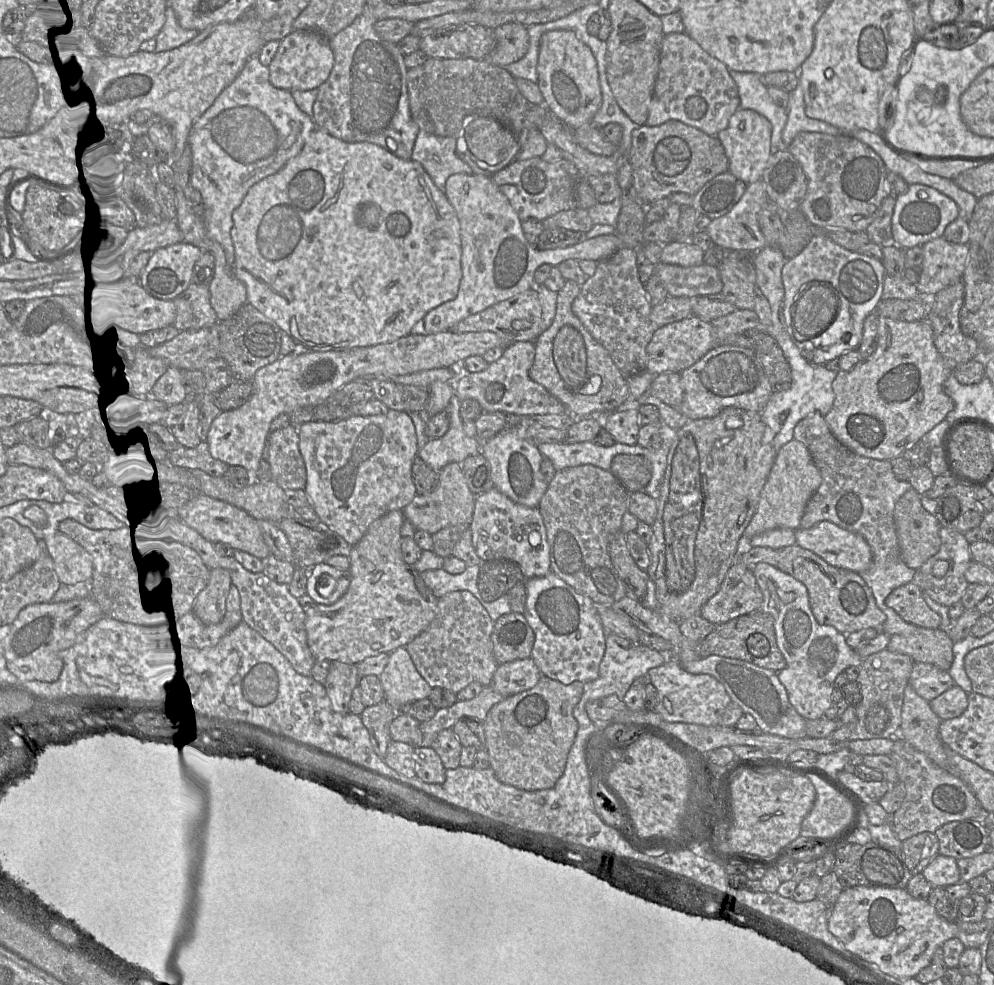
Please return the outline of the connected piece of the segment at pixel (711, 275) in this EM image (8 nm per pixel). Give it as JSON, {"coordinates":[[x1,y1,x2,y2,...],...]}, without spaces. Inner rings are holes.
{"coordinates":[[660,262,655,265,654,274,662,280,672,297,720,294,723,288,718,267,705,263,683,267]]}

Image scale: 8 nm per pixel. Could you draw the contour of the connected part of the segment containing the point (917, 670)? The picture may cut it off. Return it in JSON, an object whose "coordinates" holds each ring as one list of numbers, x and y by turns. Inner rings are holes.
{"coordinates":[[923,662,914,663,908,683,928,702,955,685,948,671]]}

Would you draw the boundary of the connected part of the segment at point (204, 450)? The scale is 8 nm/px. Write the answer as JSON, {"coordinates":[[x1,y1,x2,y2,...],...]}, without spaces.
{"coordinates":[[200,442,194,448,179,446,166,453,167,464,186,469,199,469,213,477,222,477,229,467,210,455,206,442]]}

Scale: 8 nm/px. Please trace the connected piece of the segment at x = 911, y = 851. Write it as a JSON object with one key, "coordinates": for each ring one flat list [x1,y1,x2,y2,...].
{"coordinates":[[922,832,901,843,902,855,912,875,923,869,939,854,939,842,932,832]]}

